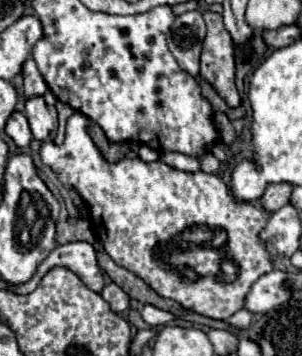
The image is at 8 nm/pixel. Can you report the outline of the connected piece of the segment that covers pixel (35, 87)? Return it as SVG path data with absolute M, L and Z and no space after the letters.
M32 59L26 61L26 65L22 69L22 75L24 75L24 95L28 99L40 97L40 95L44 95L48 91L48 85L46 85L44 77L38 73L38 69L36 69Z

